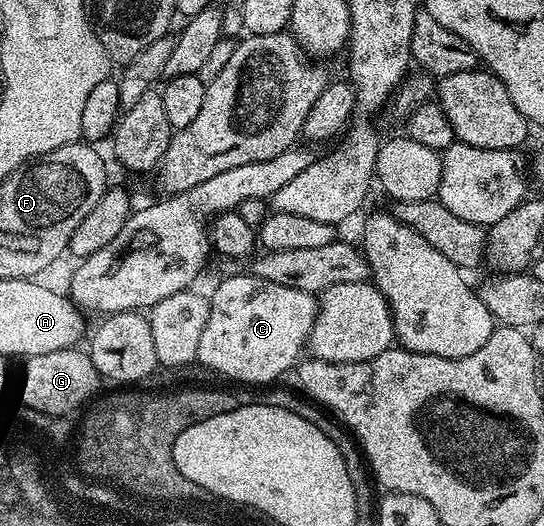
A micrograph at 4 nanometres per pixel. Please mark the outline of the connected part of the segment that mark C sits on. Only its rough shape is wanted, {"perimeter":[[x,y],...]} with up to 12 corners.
{"perimeter":[[231,275],[210,292],[196,360],[239,383],[300,362],[310,291]]}

